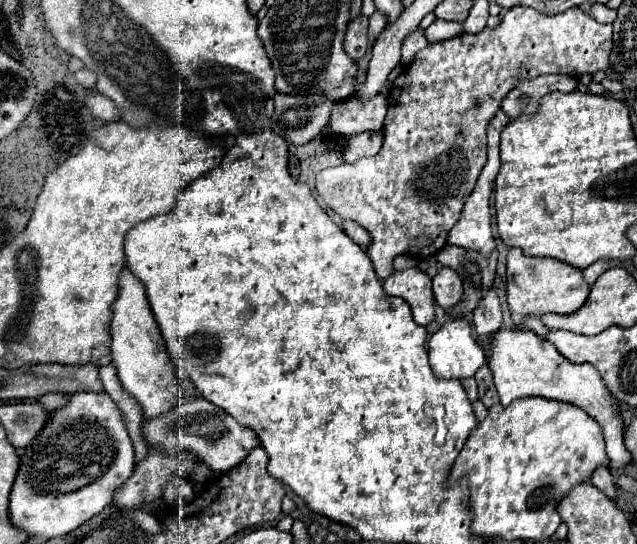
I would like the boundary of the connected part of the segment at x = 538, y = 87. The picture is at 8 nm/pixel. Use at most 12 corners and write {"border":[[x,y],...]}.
{"border":[[538,76],[518,84],[502,110],[510,120],[536,114],[540,100],[572,92],[574,76]]}

